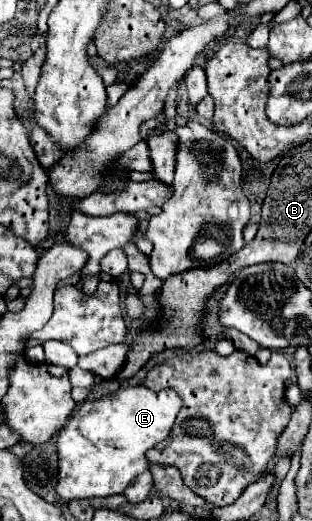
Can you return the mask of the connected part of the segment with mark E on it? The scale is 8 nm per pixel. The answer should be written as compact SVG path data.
M127 386L125 392L117 392L113 396L105 396L95 402L85 402L69 420L69 424L59 430L57 436L57 452L59 452L59 472L57 472L57 494L63 500L91 500L123 494L127 484L147 470L145 452L155 444L163 442L173 424L175 416L181 408L181 398L175 390L153 392L145 386Z

